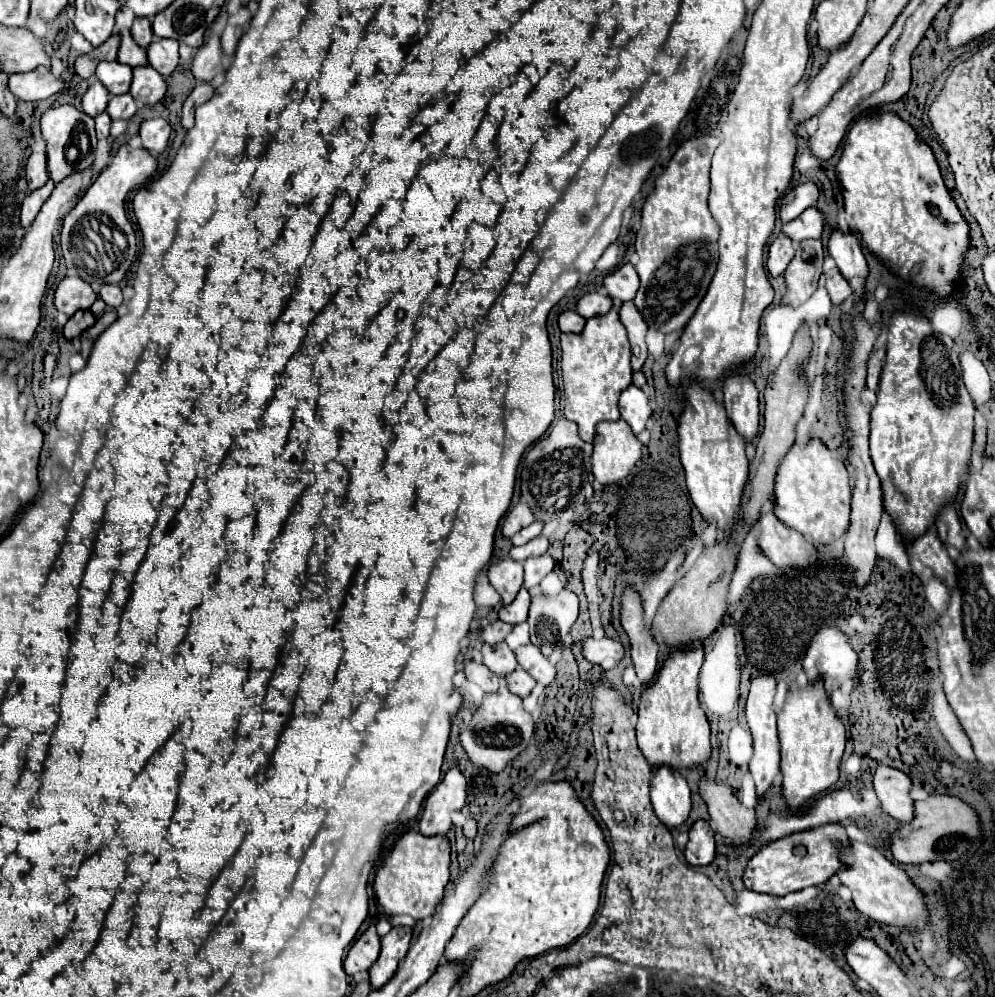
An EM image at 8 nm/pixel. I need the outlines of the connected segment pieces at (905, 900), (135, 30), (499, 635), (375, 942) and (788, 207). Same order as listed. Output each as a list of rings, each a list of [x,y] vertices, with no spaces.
[[[850,841],[848,847],[842,847],[838,851],[844,867],[838,869],[836,875],[842,881],[842,885],[850,887],[852,901],[862,915],[878,923],[888,923],[896,927],[908,925],[914,929],[922,929],[926,925],[928,917],[926,917],[924,895],[912,885],[904,869],[890,863],[878,849],[860,841]]]
[[[136,17],[134,19],[134,23],[132,23],[132,37],[142,49],[146,49],[152,43],[154,33],[152,33],[152,25],[150,25],[150,21],[146,17]]]
[[[494,621],[494,623],[488,623],[488,625],[484,625],[480,631],[478,631],[478,635],[480,635],[480,639],[484,641],[484,643],[496,643],[496,641],[504,641],[506,639],[506,635],[510,633],[510,625],[508,623],[504,623],[504,621]]]
[[[370,925],[350,947],[344,959],[344,971],[348,975],[356,975],[358,971],[368,971],[380,953],[380,937],[376,933],[376,925]]]
[[[812,181],[792,187],[778,203],[778,217],[782,223],[796,219],[808,207],[814,207],[818,201],[818,187]]]

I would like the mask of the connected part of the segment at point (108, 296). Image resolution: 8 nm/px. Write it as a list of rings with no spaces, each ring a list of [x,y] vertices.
[[[102,285],[100,297],[102,297],[102,301],[104,301],[108,307],[112,307],[112,309],[116,309],[116,307],[122,303],[122,291],[120,291],[118,285]]]

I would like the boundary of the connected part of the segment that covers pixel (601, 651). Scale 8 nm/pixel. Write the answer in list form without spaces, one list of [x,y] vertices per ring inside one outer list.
[[[586,637],[586,639],[582,639],[582,655],[590,663],[606,667],[606,665],[612,665],[622,659],[624,647],[618,641],[612,641],[608,637],[602,637],[602,639]]]

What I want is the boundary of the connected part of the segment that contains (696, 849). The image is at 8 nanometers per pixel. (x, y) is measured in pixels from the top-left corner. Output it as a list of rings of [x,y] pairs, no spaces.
[[[696,821],[690,827],[690,839],[684,847],[688,865],[710,865],[716,859],[716,837],[706,821]]]

